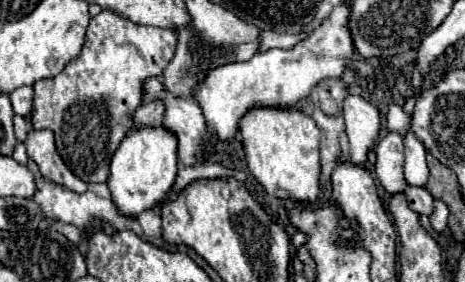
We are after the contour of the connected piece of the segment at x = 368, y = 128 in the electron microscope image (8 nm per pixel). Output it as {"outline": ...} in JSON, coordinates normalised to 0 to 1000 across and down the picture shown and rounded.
{"outline":[[[748,337],[740,351],[740,422],[753,500],[753,571],[783,592],[791,571],[791,535],[813,500],[817,387],[774,337]]]}

